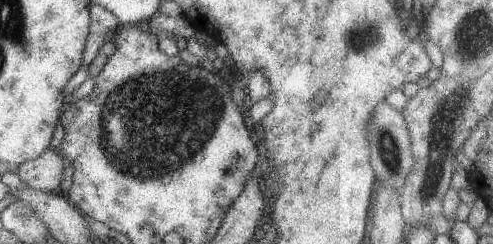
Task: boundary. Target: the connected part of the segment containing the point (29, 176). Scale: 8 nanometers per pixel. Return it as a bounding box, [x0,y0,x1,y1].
[18,148,63,192]

